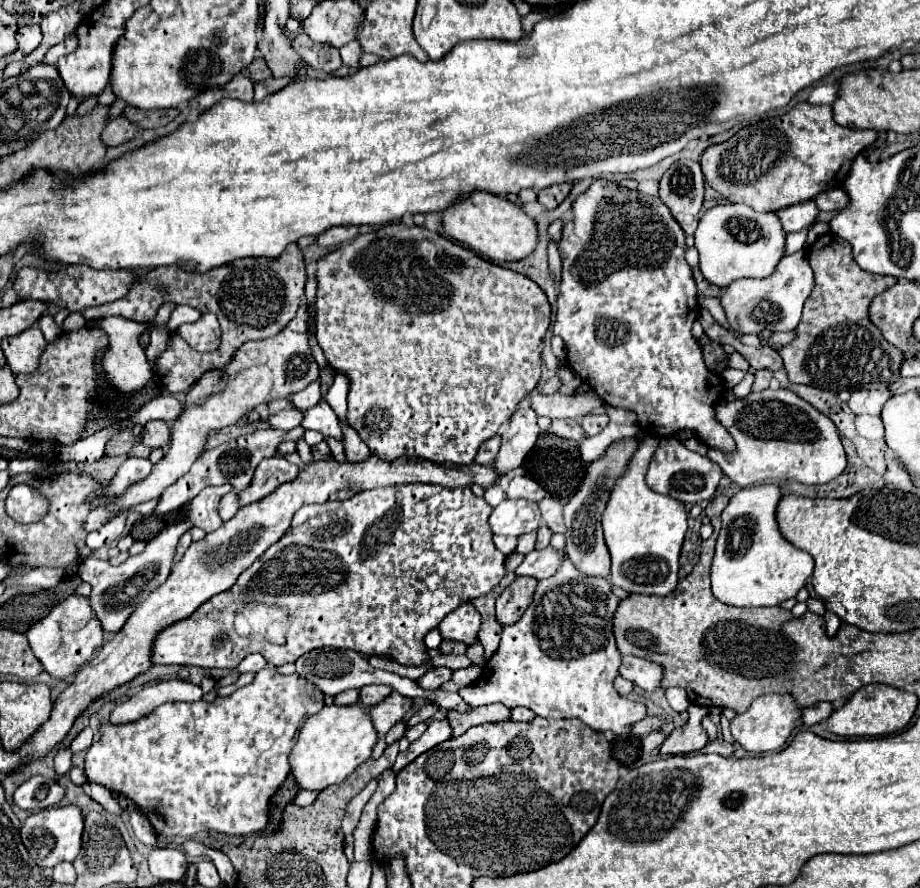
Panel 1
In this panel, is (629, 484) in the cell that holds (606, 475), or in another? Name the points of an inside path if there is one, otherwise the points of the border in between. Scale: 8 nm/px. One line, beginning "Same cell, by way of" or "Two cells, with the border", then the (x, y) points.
Two cells, with the border (611, 562), (611, 555), (609, 554), (603, 534), (602, 515), (617, 480), (620, 480), (621, 476), (625, 475), (634, 453), (639, 449), (641, 439)

